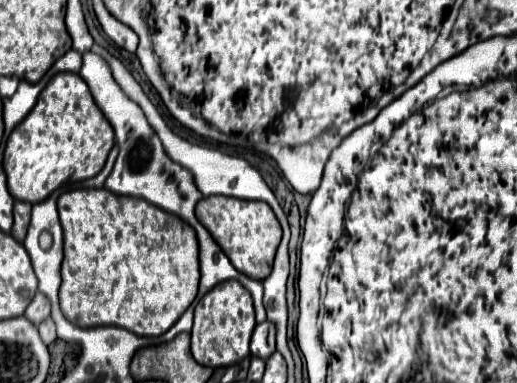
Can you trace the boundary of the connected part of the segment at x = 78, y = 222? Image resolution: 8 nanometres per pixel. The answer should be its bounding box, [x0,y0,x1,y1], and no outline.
[57,187,199,336]

